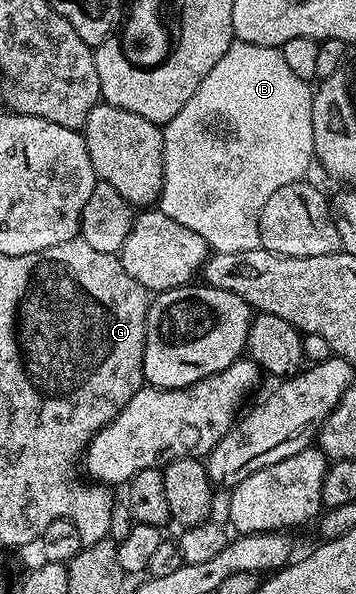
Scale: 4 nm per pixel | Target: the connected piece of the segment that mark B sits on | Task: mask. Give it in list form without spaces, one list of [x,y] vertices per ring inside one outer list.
[[[234,41],[232,46],[223,52],[223,60],[203,76],[203,84],[195,88],[195,96],[179,108],[179,112],[171,121],[164,123],[161,131],[163,140],[163,184],[161,185],[161,196],[159,209],[164,212],[175,224],[183,224],[183,228],[191,228],[195,236],[201,236],[209,245],[210,251],[218,254],[227,252],[251,252],[261,245],[259,240],[259,216],[263,212],[263,204],[292,182],[302,181],[309,170],[309,165],[314,165],[315,155],[313,152],[313,129],[311,128],[311,108],[313,107],[313,90],[310,83],[299,80],[295,72],[283,60],[280,49],[276,46],[260,46],[259,44],[247,44],[246,42]]]

